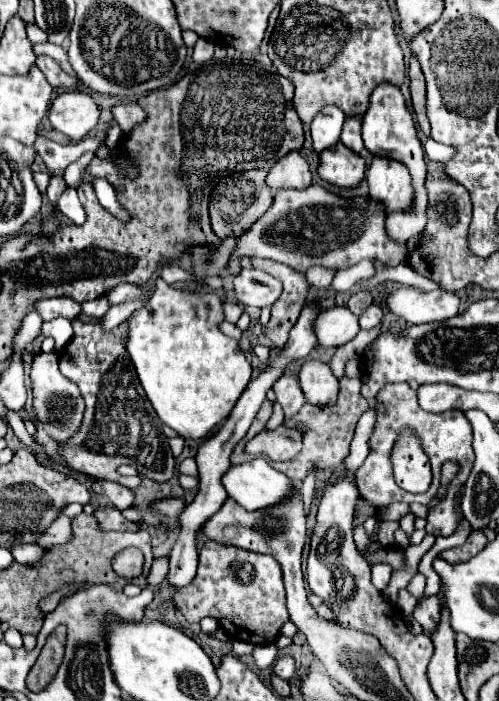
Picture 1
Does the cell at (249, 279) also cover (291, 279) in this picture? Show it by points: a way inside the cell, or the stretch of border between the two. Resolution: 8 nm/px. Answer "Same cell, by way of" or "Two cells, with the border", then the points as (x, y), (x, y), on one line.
Two cells, with the border (241, 269), (263, 270), (263, 272), (267, 272), (267, 274), (271, 274), (271, 276), (281, 280), (283, 286), (282, 295), (271, 307)

